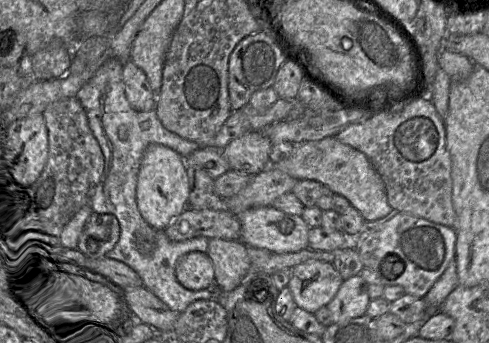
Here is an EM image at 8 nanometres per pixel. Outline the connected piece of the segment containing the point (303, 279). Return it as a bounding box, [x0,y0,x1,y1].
[287,259,342,314]

